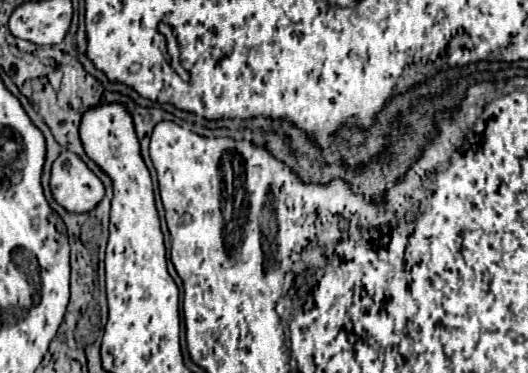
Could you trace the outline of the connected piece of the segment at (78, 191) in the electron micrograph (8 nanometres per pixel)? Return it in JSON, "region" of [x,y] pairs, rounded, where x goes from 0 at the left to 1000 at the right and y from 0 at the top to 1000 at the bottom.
{"region":[[[121,402],[98,440],[98,520],[129,568],[163,574],[189,547],[201,509],[159,429]]]}

